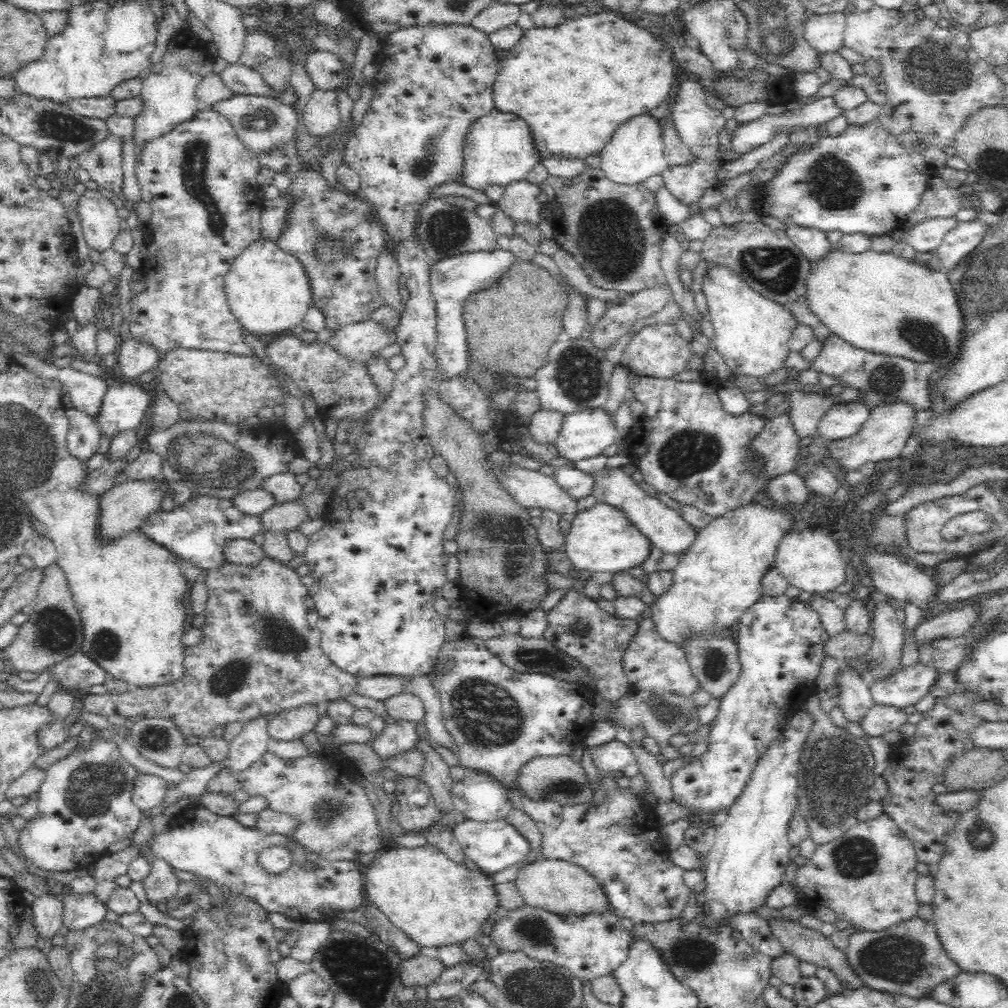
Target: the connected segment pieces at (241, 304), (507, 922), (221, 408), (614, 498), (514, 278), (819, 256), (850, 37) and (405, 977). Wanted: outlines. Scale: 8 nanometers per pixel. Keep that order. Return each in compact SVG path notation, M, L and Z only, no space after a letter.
M254 239L232 261L225 278L225 291L232 313L245 334L268 335L300 329L304 315L314 306L310 277L298 255L282 250L276 239Z
M530 906L503 912L493 924L491 936L495 950L524 951L530 958L556 963L572 971L580 980L612 973L626 960L632 937L613 913L562 917Z
M182 347L165 353L154 372L160 380L159 385L179 406L180 420L200 415L228 422L246 422L255 419L262 406L274 407L283 402L269 368L256 356Z
M604 467L600 472L592 475L594 475L593 495L597 502L605 502L625 511L636 528L647 536L649 545L653 545L662 553L678 558L682 558L688 553L696 540L698 530L684 521L680 512L669 508L660 499L646 494L630 475L626 475L619 468Z
M514 261L492 286L474 292L465 300L463 319L466 342L474 365L470 369L470 380L475 380L484 390L489 389L504 373L518 375L524 380L532 378L536 370L546 366L550 347L563 336L563 314L566 307L566 293L550 271L530 261Z
M791 225L785 232L797 248L809 258L811 264L826 260L832 254L832 250L835 250L835 245L830 243L826 233L820 230Z
M875 4L868 10L848 13L846 15L846 20L843 45L846 46L846 48L850 48L850 50L854 50L856 54L860 54L865 60L876 60L876 62L880 64L882 74L879 80L886 83L887 90L886 94L880 99L884 103L884 106L882 106L881 114L879 115L879 122L890 136L894 136L894 138L898 139L900 134L907 133L908 131L920 131L931 137L932 149L940 148L940 150L942 150L945 147L954 145L957 130L964 126L964 122L966 122L966 118L970 117L970 114L974 114L974 112L985 107L1000 106L1002 104L1002 98L1004 98L1005 95L1003 89L1004 84L1002 84L1002 80L996 77L992 65L982 60L970 46L968 34L964 34L964 32L960 32L960 30L952 26L941 28L936 21L930 20L930 18L926 16L923 7L904 12L900 11L899 8L888 10Z
M421 953L402 960L400 964L400 977L402 984L410 987L427 986L438 980L446 966L439 959L429 958Z

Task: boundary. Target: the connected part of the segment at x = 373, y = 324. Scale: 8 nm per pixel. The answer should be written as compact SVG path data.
M370 318L343 326L328 339L328 343L347 358L368 362L374 354L396 342L398 328L398 324L390 328Z

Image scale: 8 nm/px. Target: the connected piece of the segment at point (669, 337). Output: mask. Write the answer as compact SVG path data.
M658 323L651 327L641 328L626 345L621 365L632 373L640 376L670 378L686 370L689 360L693 357L690 341L686 341L676 331L676 325Z

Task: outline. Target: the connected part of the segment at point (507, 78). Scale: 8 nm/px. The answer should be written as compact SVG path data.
M604 10L592 15L576 15L564 19L564 22L558 23L550 28L532 27L523 32L522 38L507 51L507 56L499 62L499 74L493 85L493 100L496 110L509 111L520 118L524 118L529 123L534 136L534 141L540 156L552 156L552 154L561 154L561 156L570 156L571 158L586 159L590 155L598 155L600 150L610 141L612 134L624 122L640 114L649 113L656 107L660 107L662 102L668 98L672 81L674 80L675 63L670 55L670 49L664 46L662 41L655 38L646 27L640 27L634 23L634 18L622 18L618 12Z

